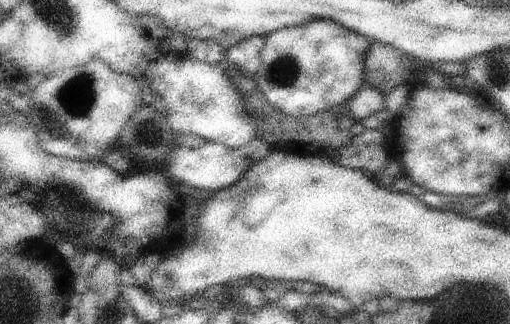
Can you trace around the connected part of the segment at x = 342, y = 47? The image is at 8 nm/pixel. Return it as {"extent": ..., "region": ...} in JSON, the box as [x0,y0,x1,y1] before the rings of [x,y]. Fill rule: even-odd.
{"extent":[257,17,372,117],"region":[[[326,17],[293,27],[282,27],[267,36],[262,62],[257,73],[258,88],[272,106],[284,114],[308,117],[332,110],[333,107],[345,107],[349,100],[366,85],[365,58],[372,46],[371,39],[358,31],[353,31],[341,22]]]}

